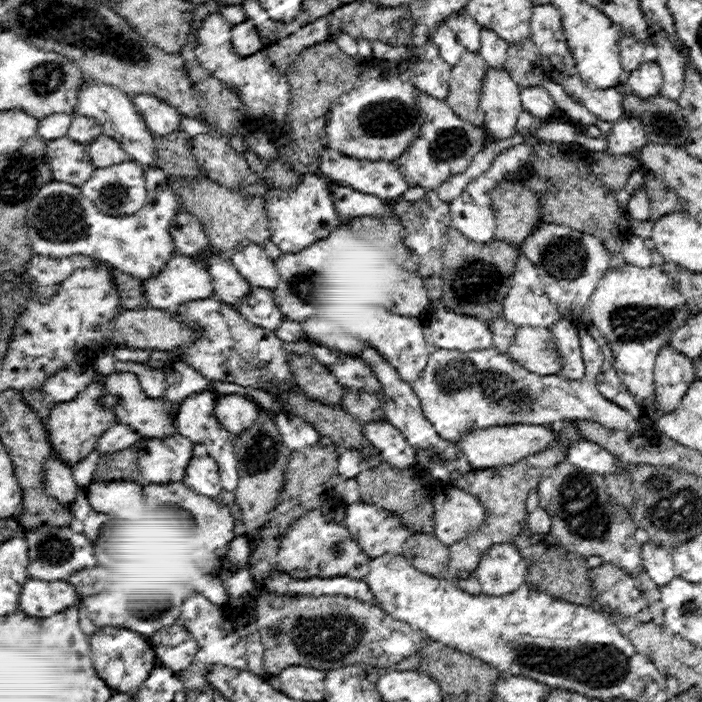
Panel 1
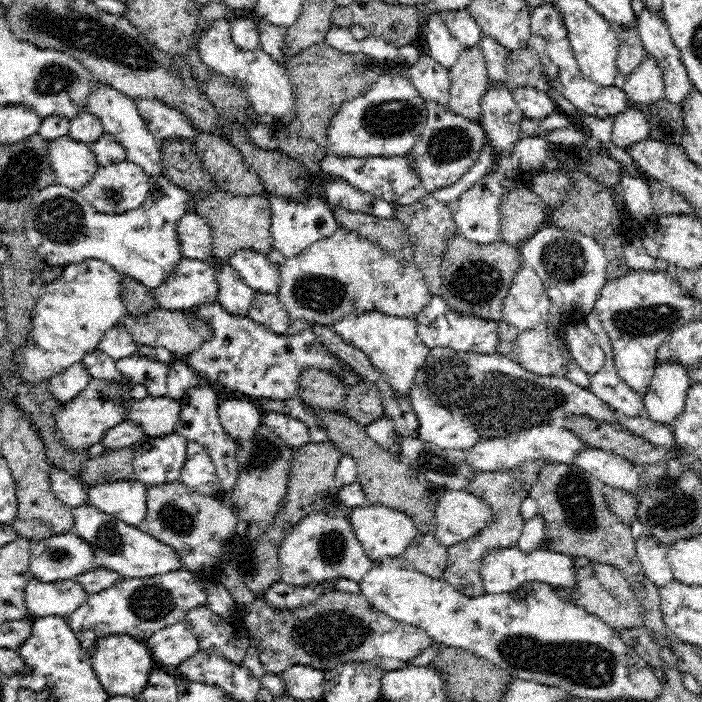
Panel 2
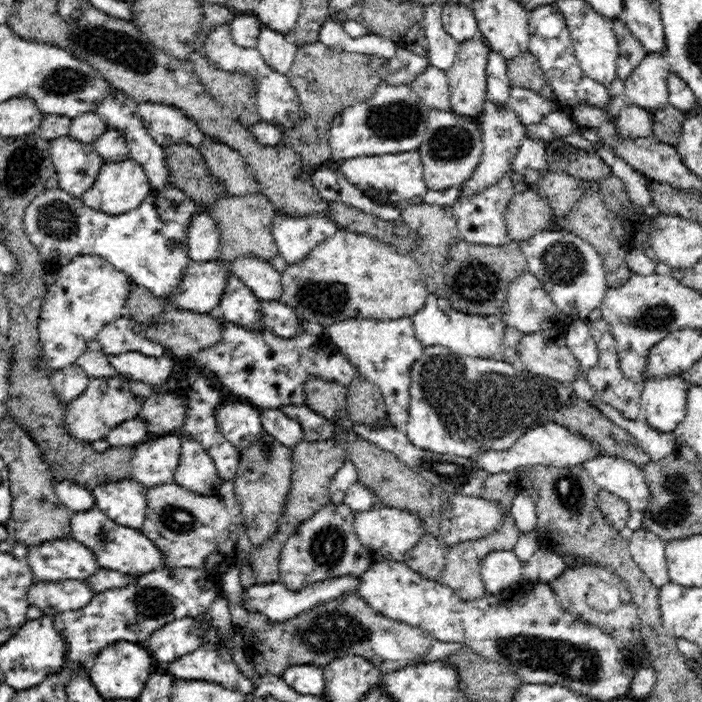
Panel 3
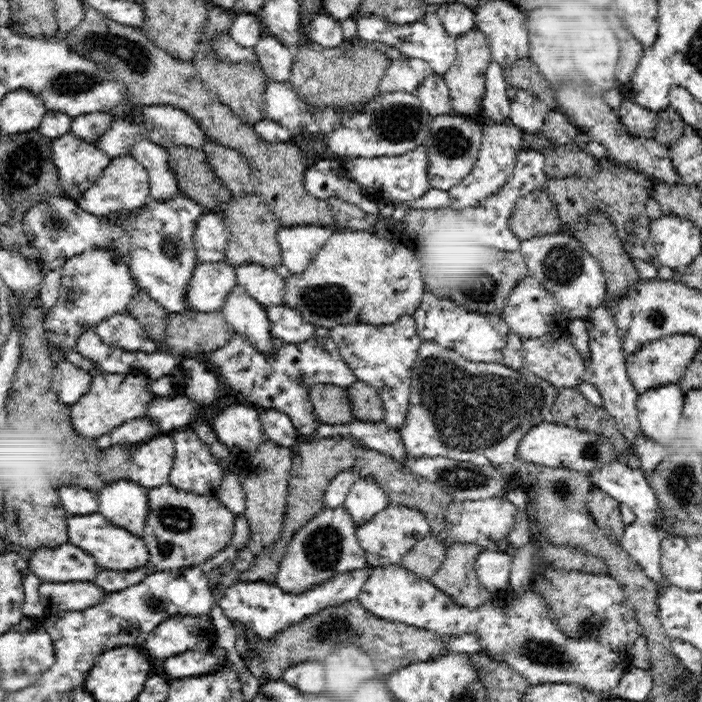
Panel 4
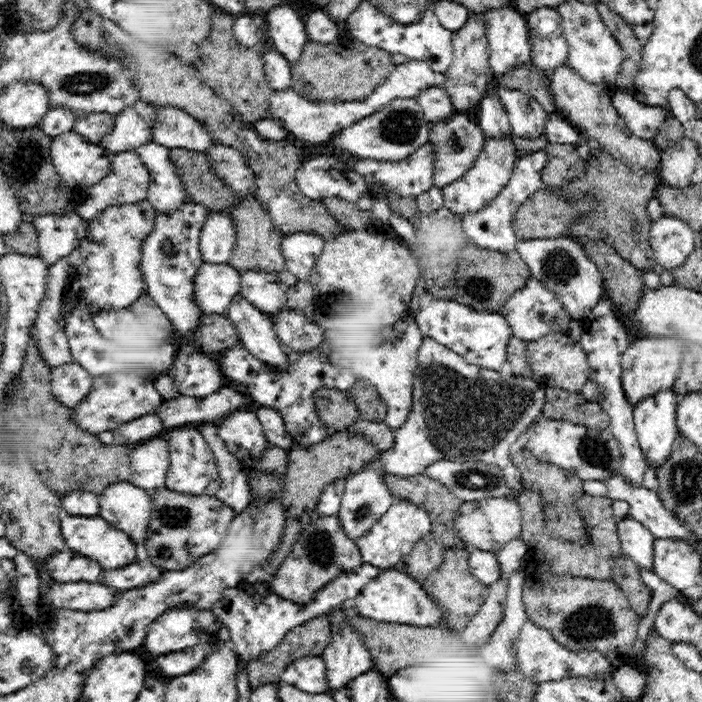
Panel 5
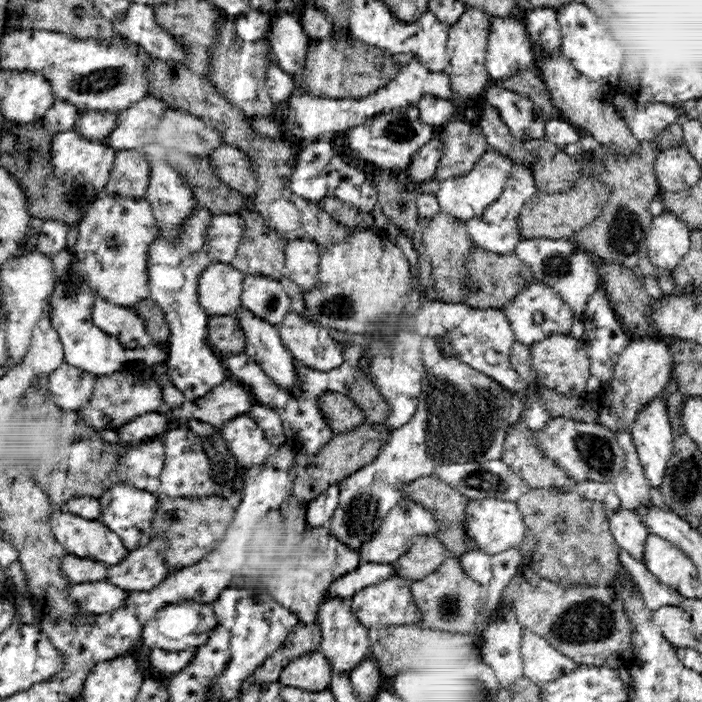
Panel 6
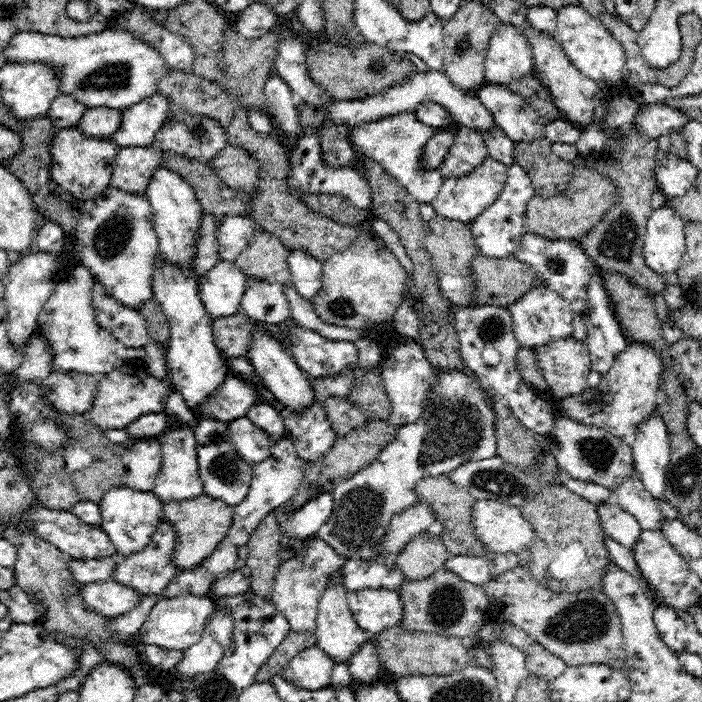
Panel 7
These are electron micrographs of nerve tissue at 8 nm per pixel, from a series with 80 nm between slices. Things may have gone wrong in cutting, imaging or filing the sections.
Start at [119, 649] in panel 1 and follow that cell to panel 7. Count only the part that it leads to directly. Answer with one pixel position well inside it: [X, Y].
[109, 692]

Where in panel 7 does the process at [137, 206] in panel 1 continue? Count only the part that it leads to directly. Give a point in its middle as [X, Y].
[134, 168]

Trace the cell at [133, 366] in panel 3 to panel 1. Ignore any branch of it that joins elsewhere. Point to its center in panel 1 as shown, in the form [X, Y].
[154, 382]

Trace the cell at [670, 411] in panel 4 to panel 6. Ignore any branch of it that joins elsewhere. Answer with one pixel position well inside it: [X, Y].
[652, 435]

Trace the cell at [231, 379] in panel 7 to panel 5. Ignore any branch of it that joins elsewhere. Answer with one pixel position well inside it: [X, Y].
[175, 414]

